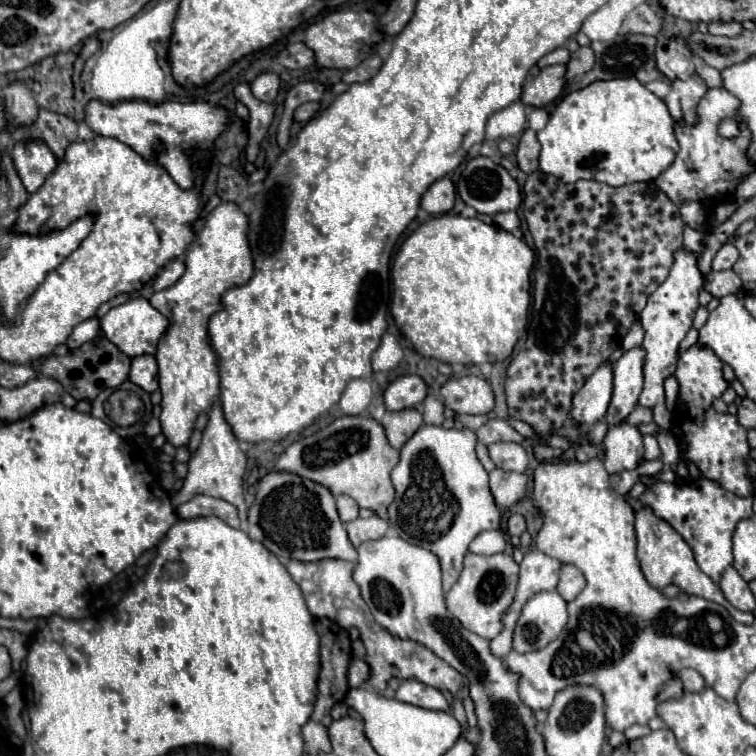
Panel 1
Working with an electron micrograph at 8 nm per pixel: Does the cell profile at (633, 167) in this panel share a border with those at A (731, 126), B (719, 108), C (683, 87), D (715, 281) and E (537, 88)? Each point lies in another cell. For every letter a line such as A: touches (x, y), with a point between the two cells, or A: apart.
A: apart
B: touches (676, 154)
C: touches (669, 112)
D: apart
E: touches (559, 99)

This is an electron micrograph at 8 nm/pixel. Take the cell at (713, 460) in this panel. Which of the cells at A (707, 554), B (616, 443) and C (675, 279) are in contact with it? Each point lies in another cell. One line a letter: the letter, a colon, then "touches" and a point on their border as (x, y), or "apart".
A: touches (725, 489)
B: apart
C: touches (670, 421)

